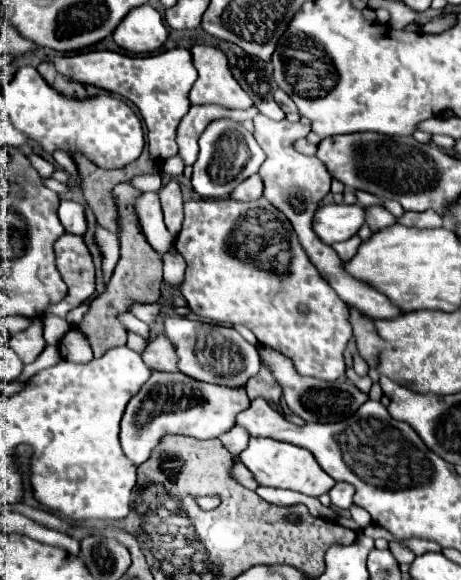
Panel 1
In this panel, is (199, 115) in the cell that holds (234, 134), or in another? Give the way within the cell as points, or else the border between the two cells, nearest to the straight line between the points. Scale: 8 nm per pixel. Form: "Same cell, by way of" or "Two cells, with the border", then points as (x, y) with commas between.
Two cells, with the border (193, 166), (199, 152), (198, 140), (210, 122), (220, 118), (231, 118), (236, 122), (243, 123)

